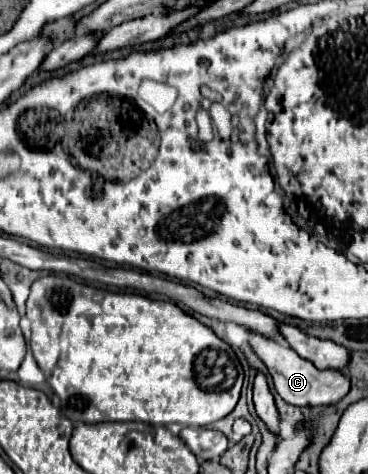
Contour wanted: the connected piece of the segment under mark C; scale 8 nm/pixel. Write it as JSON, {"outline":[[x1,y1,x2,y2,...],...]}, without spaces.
{"outline":[[249,332,249,346,253,352,263,360,267,366,273,386,277,394,293,406,325,406,325,404,337,404,347,392,349,392,349,378,341,372,333,370,317,370,313,362,301,358,295,350,291,350,283,340,275,338,261,338,261,334,251,334]]}

